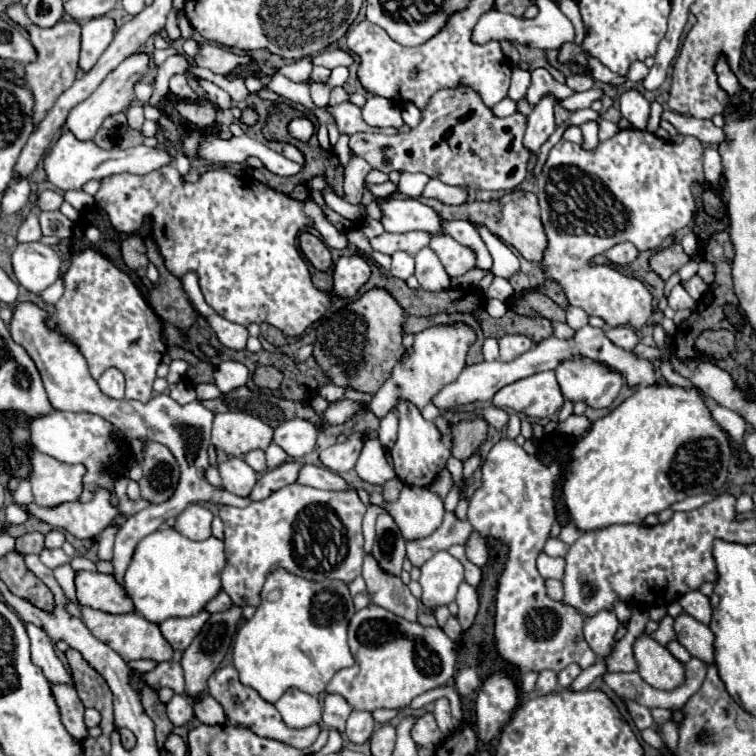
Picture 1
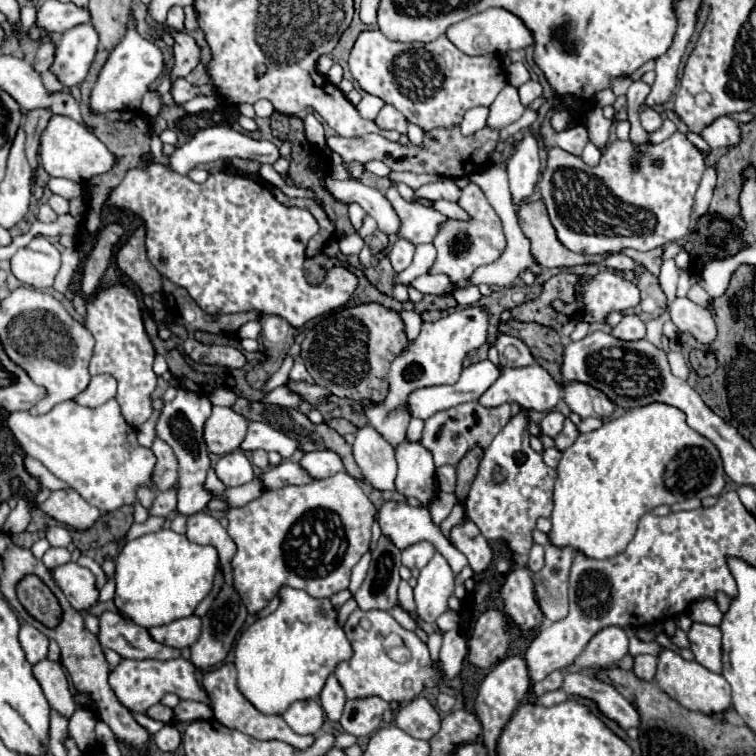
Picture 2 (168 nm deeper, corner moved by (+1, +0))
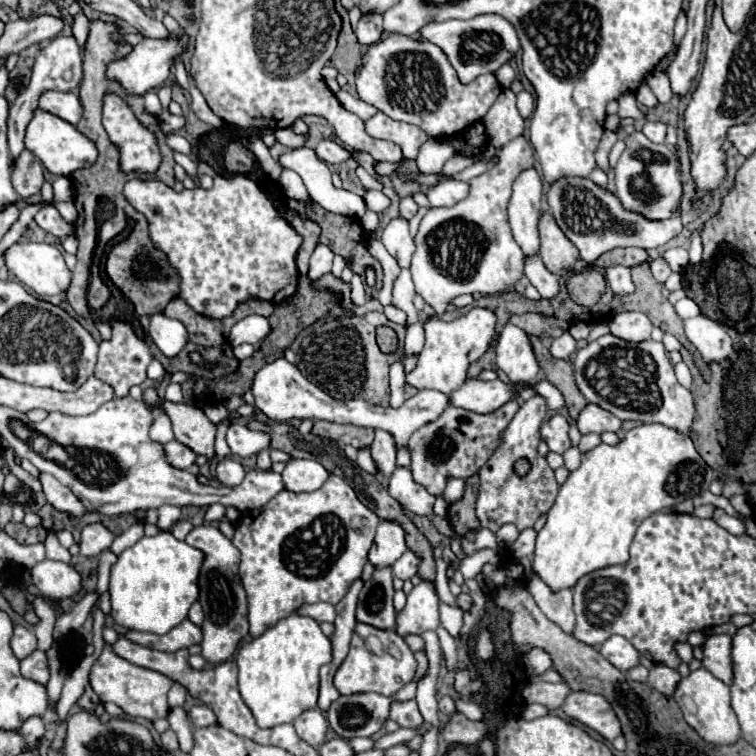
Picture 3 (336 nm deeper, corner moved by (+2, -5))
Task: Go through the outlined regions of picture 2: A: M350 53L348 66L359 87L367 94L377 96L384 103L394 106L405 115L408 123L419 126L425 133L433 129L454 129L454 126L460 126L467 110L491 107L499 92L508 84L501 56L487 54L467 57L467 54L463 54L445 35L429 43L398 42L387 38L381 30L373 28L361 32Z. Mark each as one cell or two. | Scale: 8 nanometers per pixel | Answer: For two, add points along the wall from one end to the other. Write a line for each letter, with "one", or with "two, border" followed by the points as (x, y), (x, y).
A: one

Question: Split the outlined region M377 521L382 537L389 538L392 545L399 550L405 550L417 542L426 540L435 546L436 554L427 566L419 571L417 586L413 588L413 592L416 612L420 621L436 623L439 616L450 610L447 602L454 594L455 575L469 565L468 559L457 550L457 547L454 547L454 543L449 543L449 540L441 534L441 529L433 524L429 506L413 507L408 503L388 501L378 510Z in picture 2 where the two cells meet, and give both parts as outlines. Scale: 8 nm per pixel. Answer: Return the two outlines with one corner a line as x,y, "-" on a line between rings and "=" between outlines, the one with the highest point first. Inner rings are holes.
388,501
378,510
377,521
382,537
389,538
392,545
399,548
399,550
405,550
405,548
417,542
427,540
428,543
435,546
436,551
444,556
455,575
459,574
463,568
469,565
466,556
459,552
457,547
454,547
454,543
449,543
449,540
441,534
441,529
436,524
433,524
429,506
413,507
408,503
=
436,551
427,566
419,571
416,585
413,592
418,618
424,623
436,623
439,616
450,610
447,602
455,589
455,573
441,553

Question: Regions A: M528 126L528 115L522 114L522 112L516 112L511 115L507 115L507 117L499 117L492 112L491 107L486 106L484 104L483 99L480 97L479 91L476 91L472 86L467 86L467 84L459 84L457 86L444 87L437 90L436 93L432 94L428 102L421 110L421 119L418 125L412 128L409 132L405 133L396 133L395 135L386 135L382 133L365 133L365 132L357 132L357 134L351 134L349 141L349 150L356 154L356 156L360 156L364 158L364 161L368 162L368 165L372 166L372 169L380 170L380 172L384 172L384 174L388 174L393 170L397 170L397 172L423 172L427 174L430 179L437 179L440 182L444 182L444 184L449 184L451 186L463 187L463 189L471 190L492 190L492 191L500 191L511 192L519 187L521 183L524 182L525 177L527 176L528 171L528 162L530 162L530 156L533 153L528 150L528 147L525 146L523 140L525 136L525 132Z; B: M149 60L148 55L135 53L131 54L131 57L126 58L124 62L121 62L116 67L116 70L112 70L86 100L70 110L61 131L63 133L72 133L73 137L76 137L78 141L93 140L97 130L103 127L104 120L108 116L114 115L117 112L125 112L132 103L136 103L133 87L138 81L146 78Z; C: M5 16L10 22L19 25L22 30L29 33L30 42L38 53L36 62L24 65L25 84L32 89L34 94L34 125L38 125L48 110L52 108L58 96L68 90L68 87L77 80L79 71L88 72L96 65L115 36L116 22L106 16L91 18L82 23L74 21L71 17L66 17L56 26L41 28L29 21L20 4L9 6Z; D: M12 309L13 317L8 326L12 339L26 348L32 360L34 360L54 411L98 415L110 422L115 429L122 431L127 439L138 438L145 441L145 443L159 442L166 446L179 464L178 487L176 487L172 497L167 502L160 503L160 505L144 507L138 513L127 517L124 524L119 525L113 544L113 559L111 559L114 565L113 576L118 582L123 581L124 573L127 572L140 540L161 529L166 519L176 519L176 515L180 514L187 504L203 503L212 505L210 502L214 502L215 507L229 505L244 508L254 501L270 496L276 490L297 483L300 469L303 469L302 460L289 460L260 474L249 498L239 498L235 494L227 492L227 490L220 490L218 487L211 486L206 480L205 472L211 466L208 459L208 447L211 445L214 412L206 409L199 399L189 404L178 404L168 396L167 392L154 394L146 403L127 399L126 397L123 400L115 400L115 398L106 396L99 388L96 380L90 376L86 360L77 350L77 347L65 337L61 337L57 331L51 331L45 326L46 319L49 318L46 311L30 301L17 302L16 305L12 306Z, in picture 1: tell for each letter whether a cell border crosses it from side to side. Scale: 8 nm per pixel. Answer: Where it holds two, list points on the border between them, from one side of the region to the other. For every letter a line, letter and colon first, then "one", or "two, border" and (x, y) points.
A: one
B: one
C: two, border (81, 23), (78, 58), (78, 66), (81, 70)
D: one

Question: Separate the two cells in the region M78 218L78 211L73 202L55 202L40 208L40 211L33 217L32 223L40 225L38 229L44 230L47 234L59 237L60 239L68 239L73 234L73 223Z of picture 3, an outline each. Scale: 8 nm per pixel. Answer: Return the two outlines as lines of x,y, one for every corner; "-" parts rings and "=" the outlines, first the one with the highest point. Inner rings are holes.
55,202
53,206
56,210
58,210
58,213
60,213
62,219
67,221
67,223
73,224
76,222
76,219
78,218
78,211
73,202
=
53,205
40,208
40,211
33,217
32,223
40,225
38,229
44,230
47,234
59,237
60,239
68,239
73,234
73,224
67,223
58,210

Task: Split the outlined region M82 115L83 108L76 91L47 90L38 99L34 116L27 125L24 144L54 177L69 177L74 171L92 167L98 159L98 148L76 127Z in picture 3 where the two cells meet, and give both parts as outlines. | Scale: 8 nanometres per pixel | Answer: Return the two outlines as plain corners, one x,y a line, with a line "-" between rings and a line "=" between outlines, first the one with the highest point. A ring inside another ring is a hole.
47,90
40,95
37,108
47,111
76,126
83,115
83,108
76,91
=
39,108
35,109
34,116
27,125
24,144
40,159
43,168
46,168
54,177
69,177
74,171
92,167
99,155
98,148
90,138
78,131
76,126

